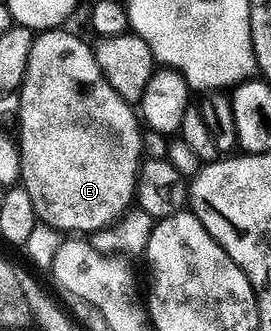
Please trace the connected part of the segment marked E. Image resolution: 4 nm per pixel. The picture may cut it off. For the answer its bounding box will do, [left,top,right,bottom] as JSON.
[19,28,145,236]

